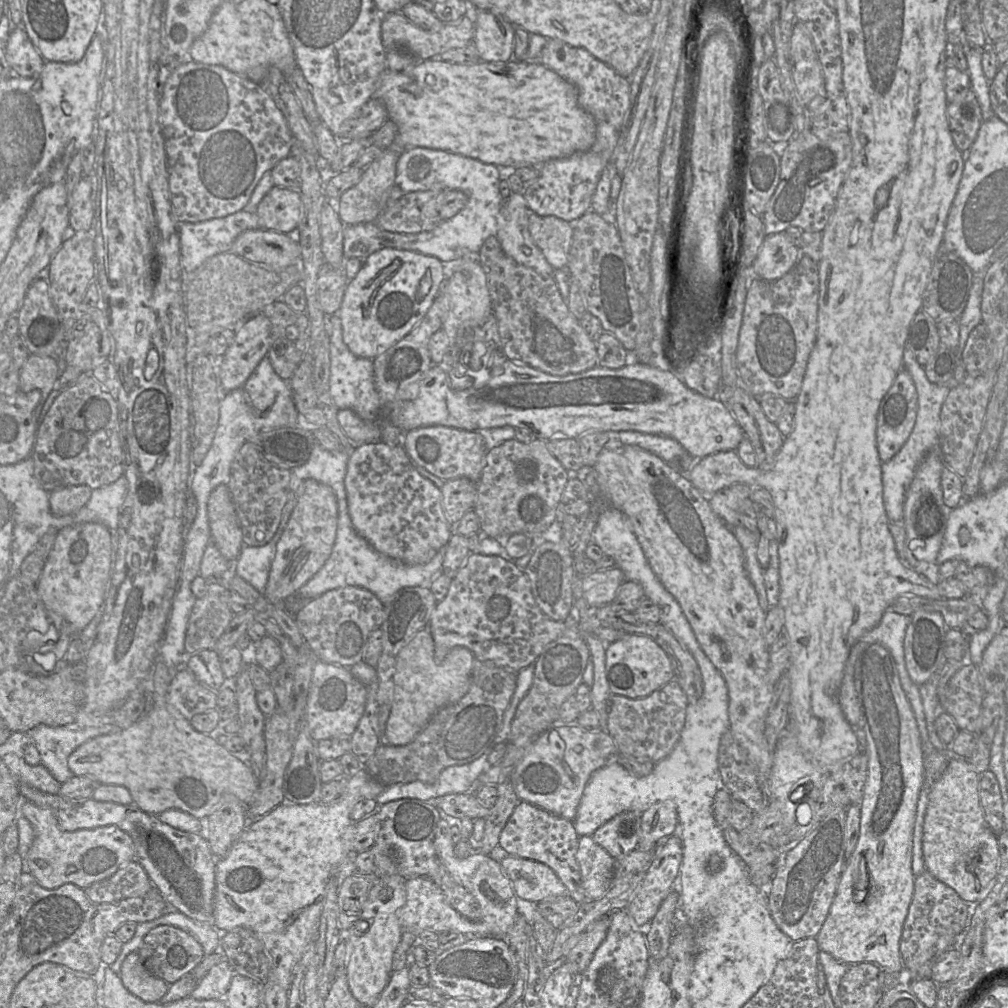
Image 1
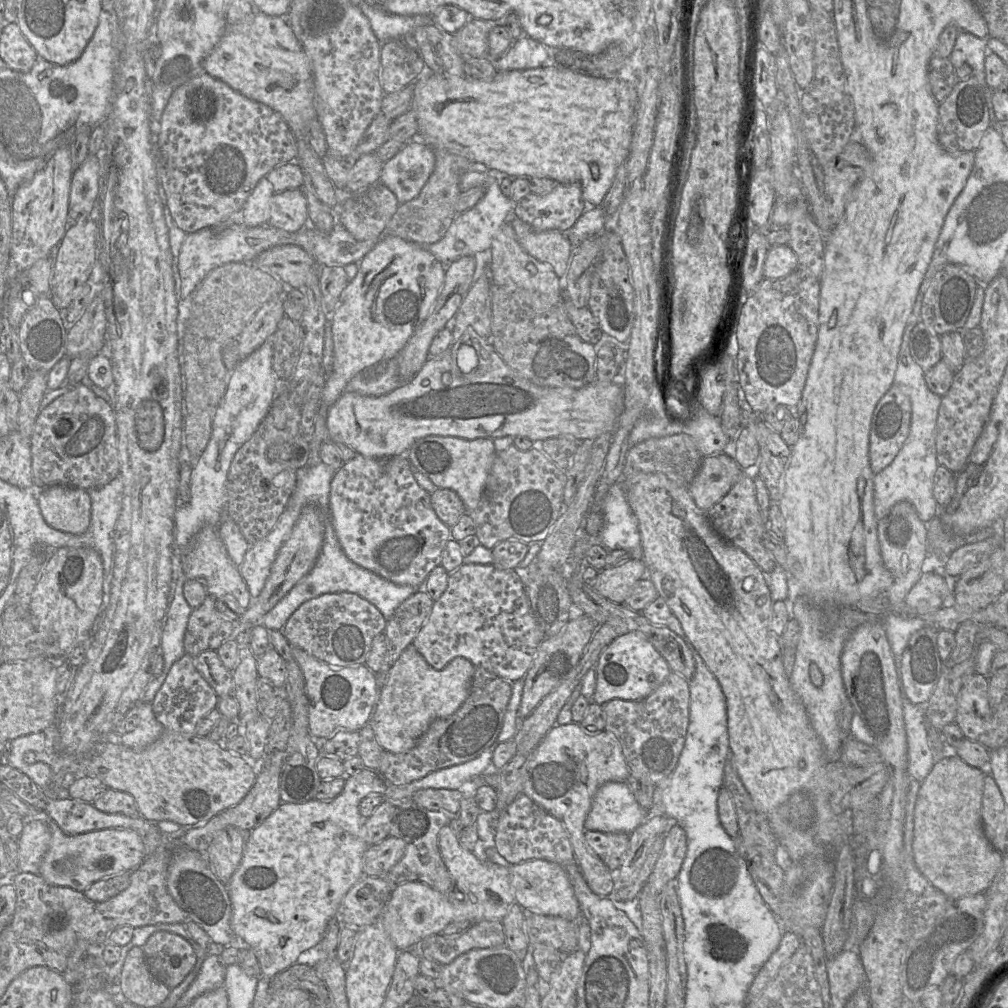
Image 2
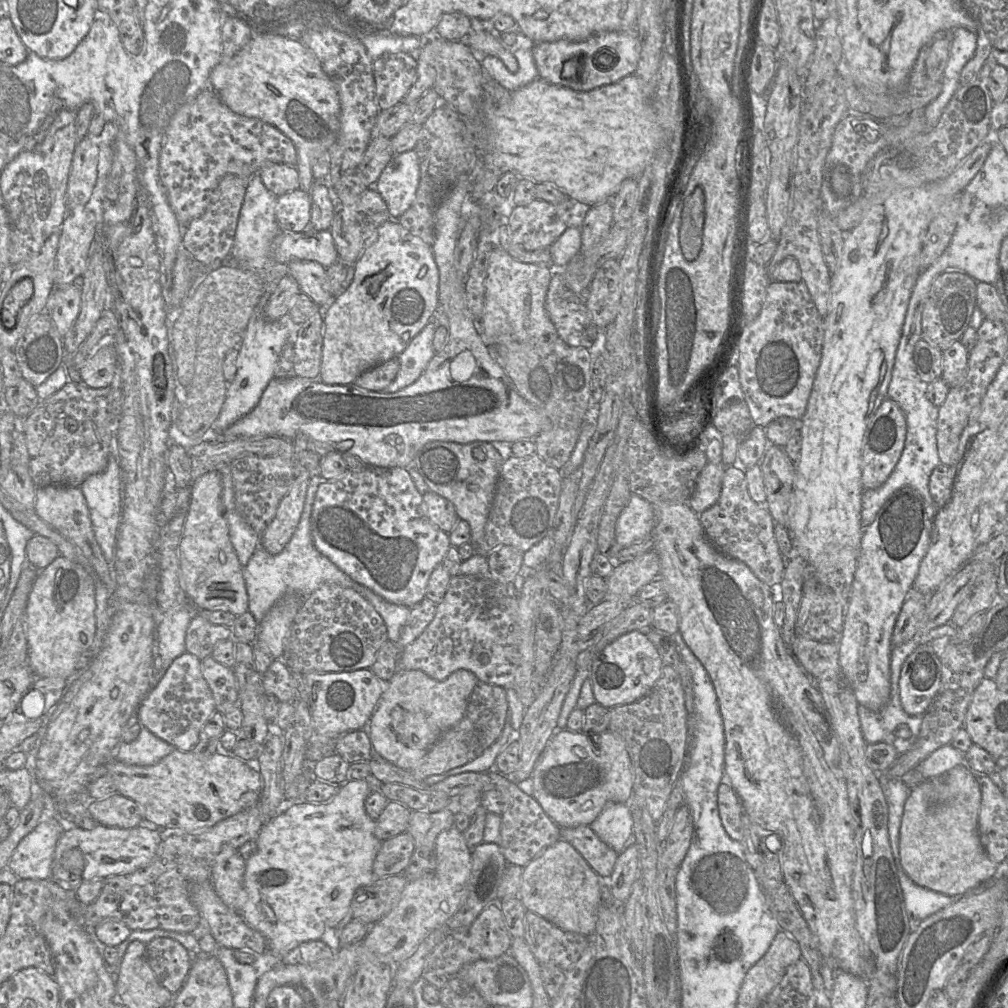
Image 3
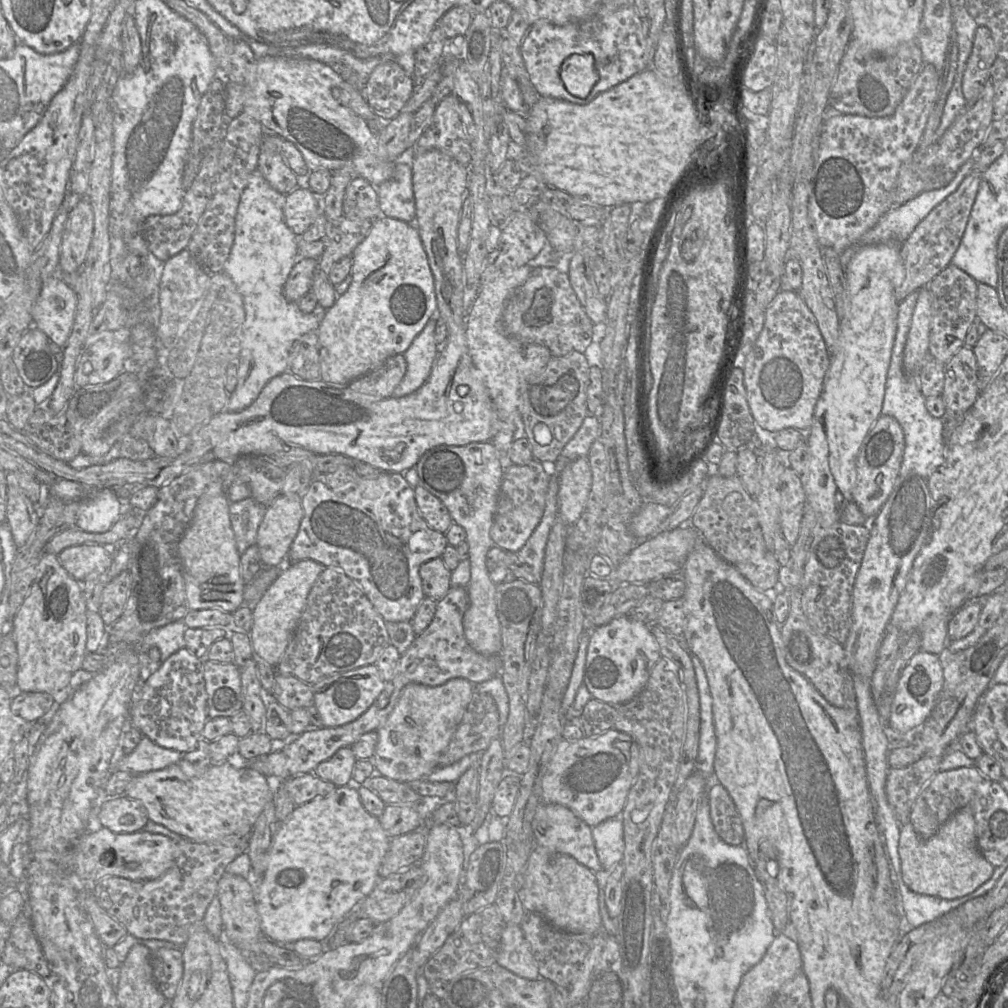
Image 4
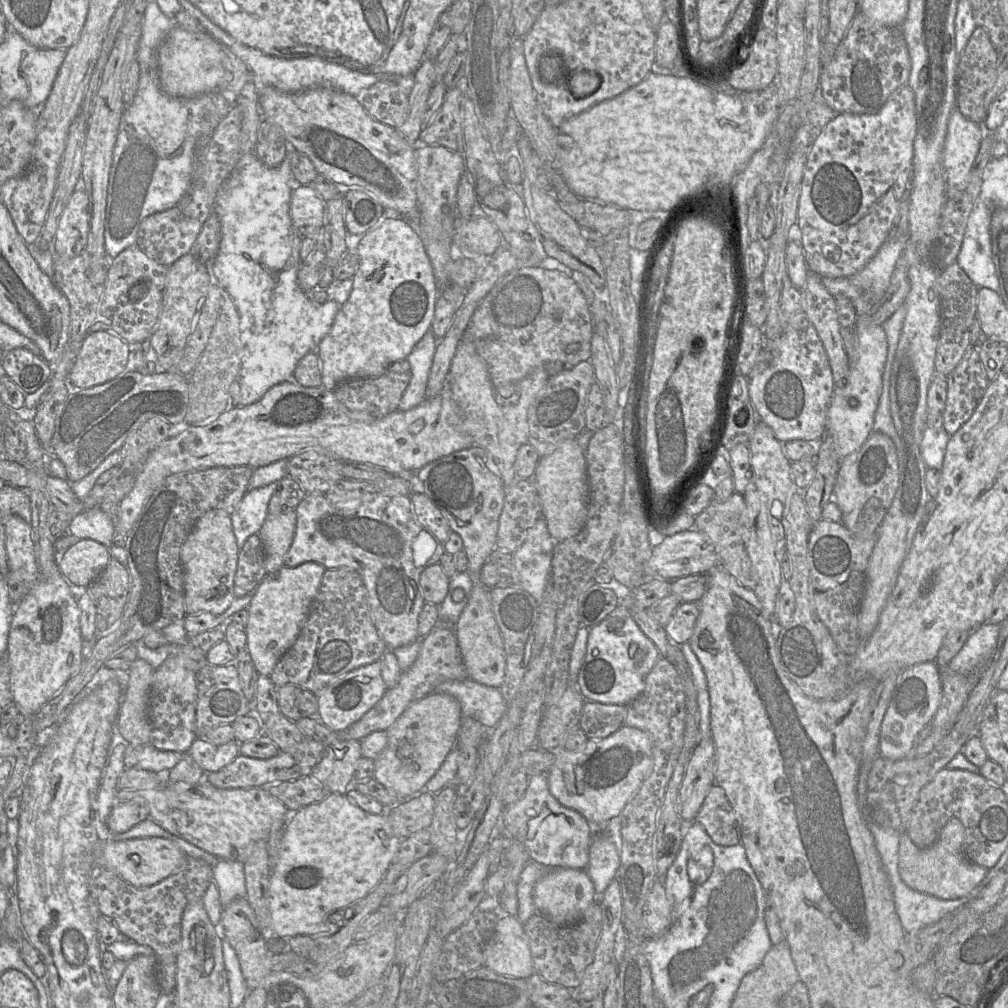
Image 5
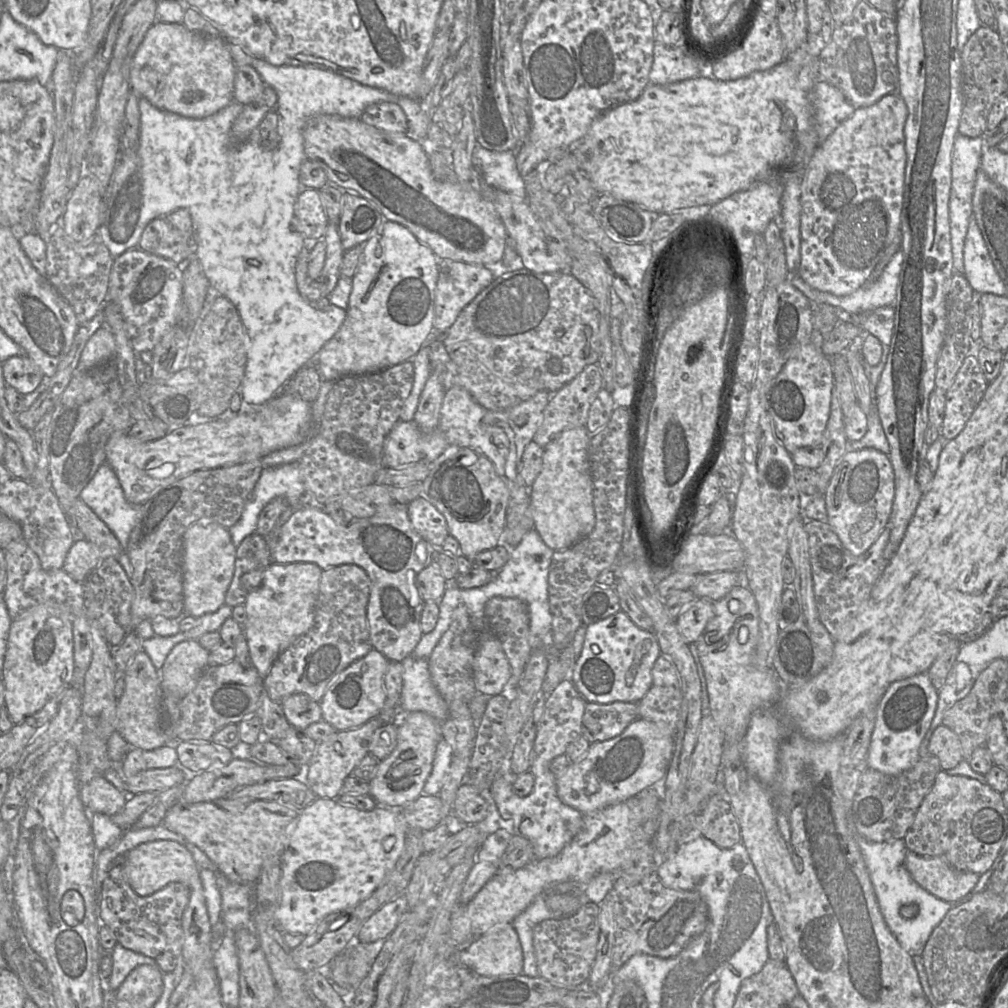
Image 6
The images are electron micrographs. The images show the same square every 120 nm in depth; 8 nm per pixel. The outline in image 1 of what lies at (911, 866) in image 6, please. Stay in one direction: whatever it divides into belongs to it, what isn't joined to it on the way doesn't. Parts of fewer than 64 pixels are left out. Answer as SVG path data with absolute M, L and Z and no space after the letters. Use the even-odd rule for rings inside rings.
M951 756L944 773L930 785L923 825L922 852L925 869L954 889L967 903L978 903L987 896L996 880L1000 861L998 836L987 824L980 804L979 780L980 775L966 759Z

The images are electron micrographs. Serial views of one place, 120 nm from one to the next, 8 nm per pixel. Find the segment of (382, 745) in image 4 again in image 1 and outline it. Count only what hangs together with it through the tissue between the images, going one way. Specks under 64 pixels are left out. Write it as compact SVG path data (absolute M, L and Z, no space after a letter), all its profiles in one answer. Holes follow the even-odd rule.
M429 627L417 632L397 657L393 676L393 702L386 724L386 741L390 745L407 745L440 708L459 701L470 688L474 659L469 649L456 646L439 661L434 655L434 641Z

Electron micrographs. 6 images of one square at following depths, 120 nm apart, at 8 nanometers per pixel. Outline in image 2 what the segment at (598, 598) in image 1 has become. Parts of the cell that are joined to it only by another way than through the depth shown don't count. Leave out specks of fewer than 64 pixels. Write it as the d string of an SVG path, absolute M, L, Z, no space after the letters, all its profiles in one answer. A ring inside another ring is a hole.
M629 558L624 563L599 571L594 590L609 601L622 604L629 596L635 583L646 576L642 559Z

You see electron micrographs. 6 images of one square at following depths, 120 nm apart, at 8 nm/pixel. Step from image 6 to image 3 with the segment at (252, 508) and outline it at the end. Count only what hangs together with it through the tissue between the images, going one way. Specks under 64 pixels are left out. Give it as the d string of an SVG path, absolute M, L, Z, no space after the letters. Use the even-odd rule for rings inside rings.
M236 509L226 511L226 520L231 543L239 563L244 567L260 545L261 535L245 521Z

